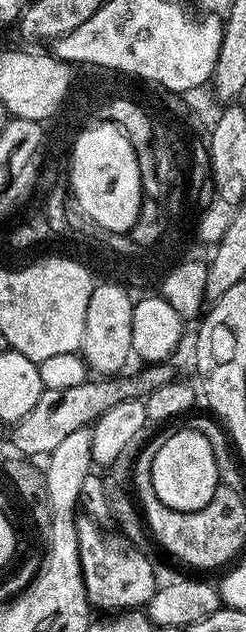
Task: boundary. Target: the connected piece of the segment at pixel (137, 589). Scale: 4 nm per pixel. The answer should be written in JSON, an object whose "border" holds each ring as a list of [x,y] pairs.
{"border":[[[88,515],[77,517],[79,535],[79,563],[83,571],[83,587],[94,610],[109,611],[140,610],[148,606],[149,600],[159,587],[153,561],[132,547],[126,547],[118,538],[108,537],[102,526]]]}

